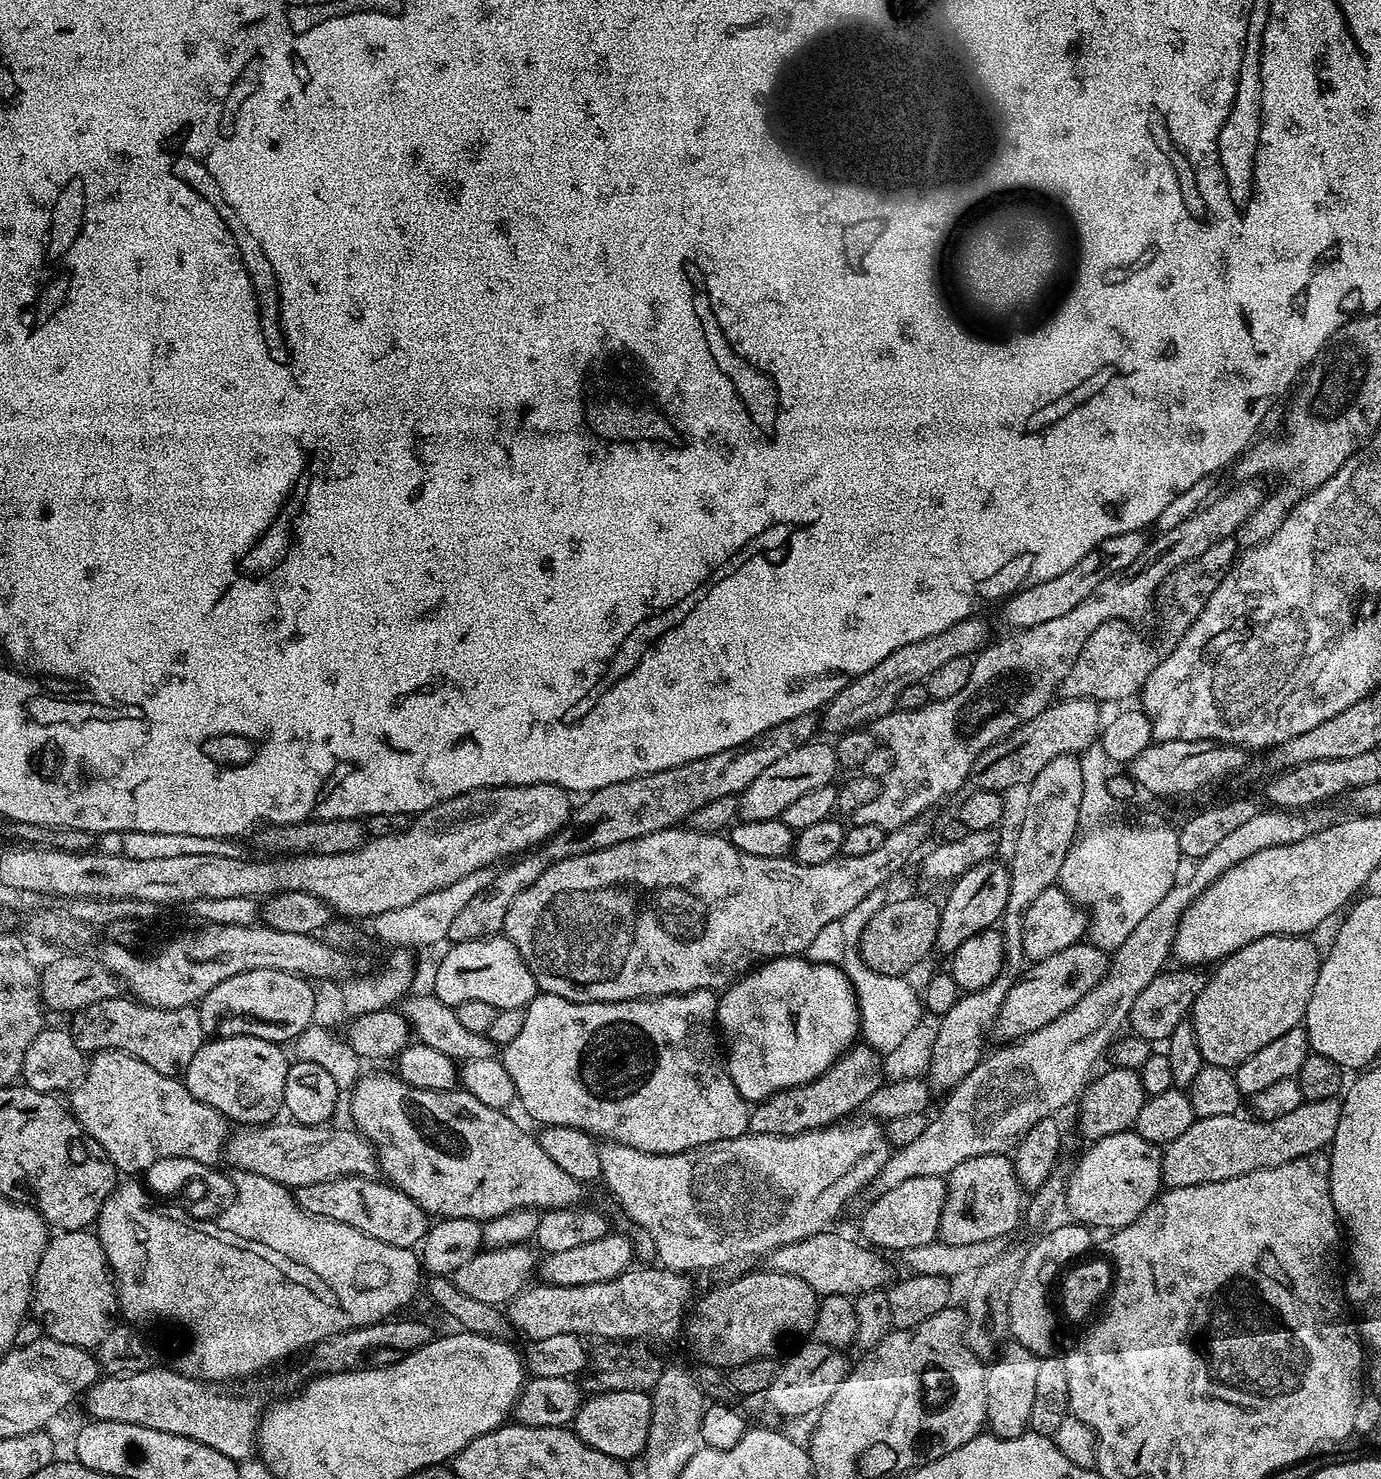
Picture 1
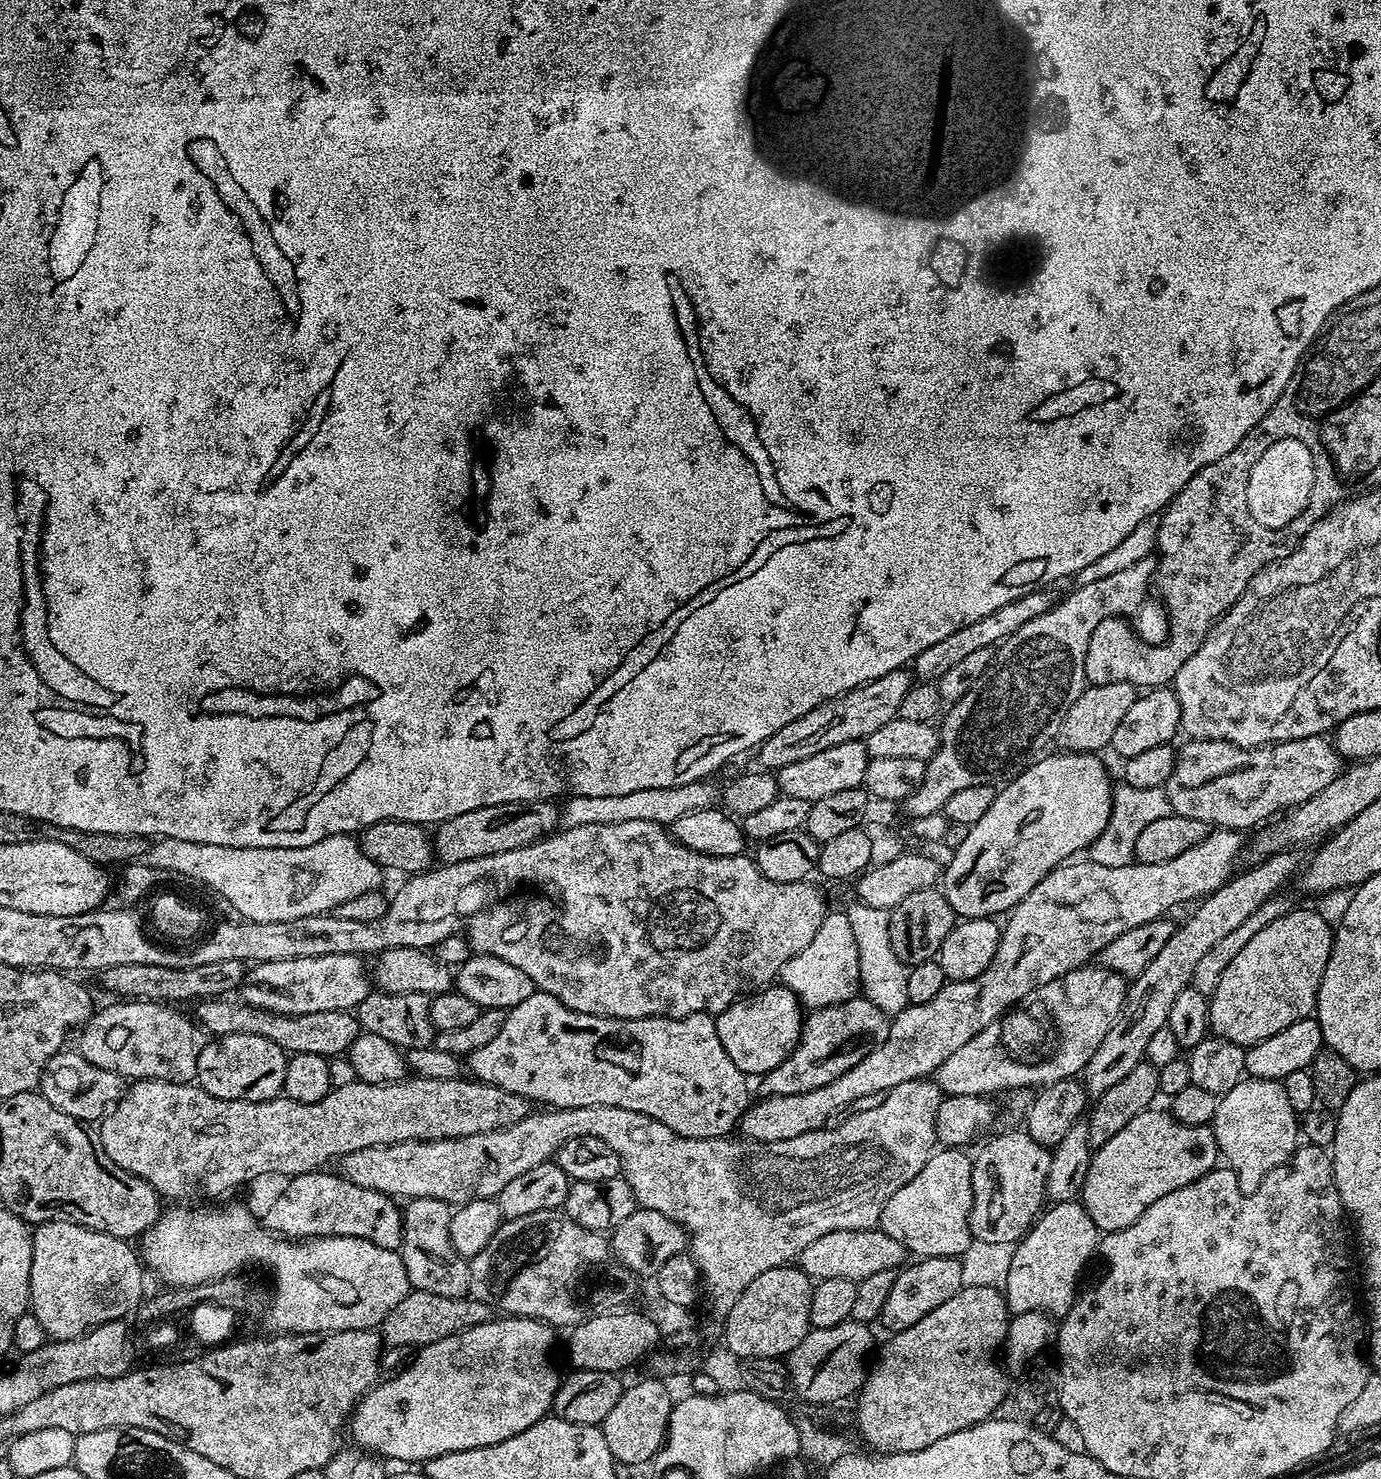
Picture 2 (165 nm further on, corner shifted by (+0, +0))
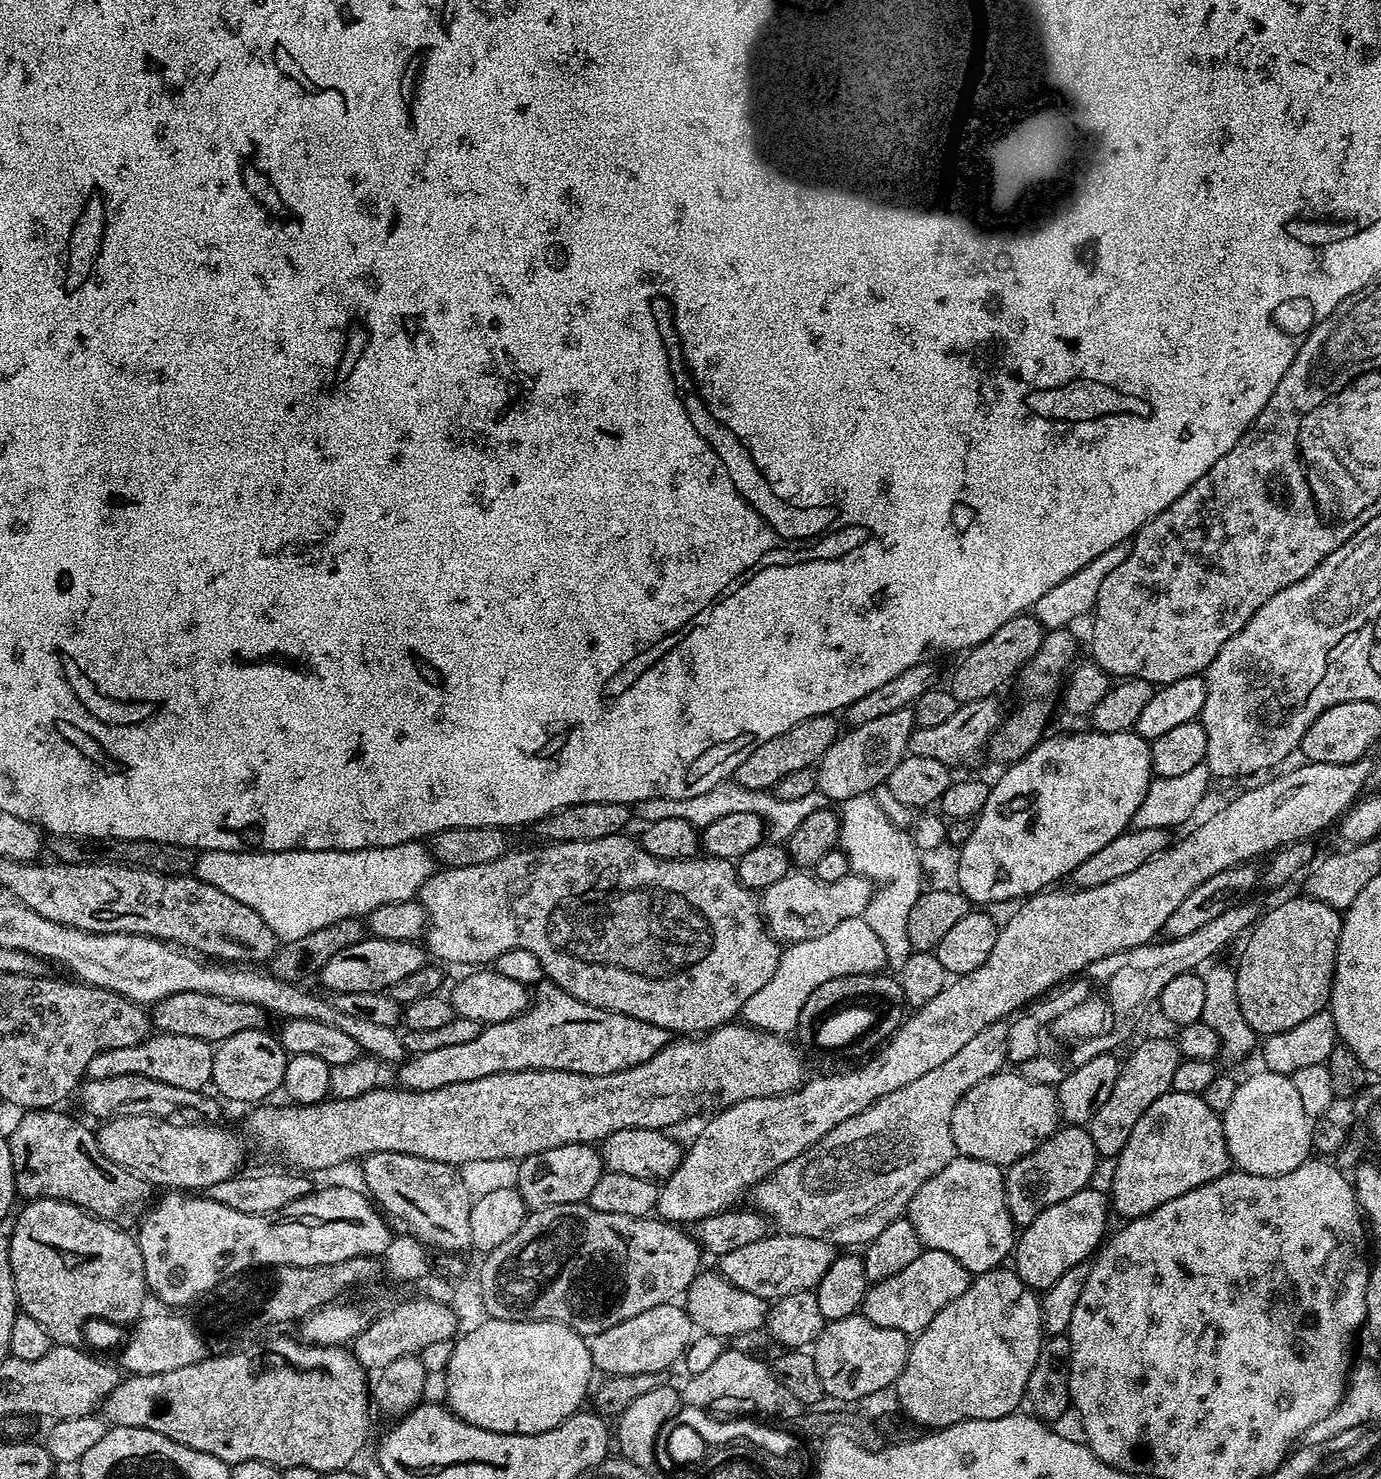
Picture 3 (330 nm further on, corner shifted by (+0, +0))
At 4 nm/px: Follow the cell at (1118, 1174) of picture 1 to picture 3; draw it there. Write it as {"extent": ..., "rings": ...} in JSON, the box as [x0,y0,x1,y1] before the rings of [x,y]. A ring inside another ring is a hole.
{"extent":[1110,1091,1230,1218],"rings":[[[1170,1091],[1162,1094],[1142,1118],[1138,1118],[1134,1130],[1130,1130],[1130,1138],[1126,1138],[1126,1146],[1120,1155],[1115,1157],[1116,1169],[1112,1172],[1112,1192],[1110,1204],[1120,1218],[1145,1216],[1158,1206],[1170,1202],[1170,1198],[1178,1198],[1214,1178],[1229,1171],[1230,1159],[1227,1142],[1223,1132],[1224,1122],[1221,1113],[1210,1110],[1203,1096],[1194,1094],[1178,1094]]]}

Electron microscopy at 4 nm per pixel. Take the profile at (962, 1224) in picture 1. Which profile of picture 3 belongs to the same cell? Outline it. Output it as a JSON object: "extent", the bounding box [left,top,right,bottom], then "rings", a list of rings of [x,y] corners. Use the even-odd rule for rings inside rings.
{"extent":[1004,1126,1098,1226],"rings":[[[1064,1126],[1042,1146],[1038,1146],[1038,1150],[1007,1165],[1004,1172],[1004,1193],[1012,1223],[1023,1226],[1034,1222],[1034,1218],[1038,1218],[1042,1210],[1054,1206],[1054,1202],[1062,1202],[1062,1198],[1070,1198],[1070,1194],[1078,1194],[1078,1190],[1089,1187],[1093,1183],[1096,1163],[1098,1157],[1094,1138],[1090,1138],[1087,1127]]]}

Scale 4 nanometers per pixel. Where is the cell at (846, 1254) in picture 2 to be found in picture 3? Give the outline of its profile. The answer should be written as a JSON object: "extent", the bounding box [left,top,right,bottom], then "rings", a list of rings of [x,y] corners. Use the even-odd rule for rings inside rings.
{"extent":[718,1234,837,1302],"rings":[[[769,1234],[758,1242],[738,1246],[738,1250],[730,1250],[725,1256],[719,1257],[718,1271],[734,1286],[750,1294],[758,1294],[766,1301],[775,1302],[782,1296],[789,1296],[791,1292],[815,1289],[816,1283],[822,1278],[822,1274],[826,1274],[826,1270],[830,1270],[837,1255],[837,1249],[833,1245],[818,1238]]]}

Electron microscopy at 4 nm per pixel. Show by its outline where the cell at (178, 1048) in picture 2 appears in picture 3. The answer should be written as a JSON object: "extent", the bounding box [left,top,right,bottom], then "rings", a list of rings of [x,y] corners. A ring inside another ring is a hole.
{"extent":[86,1032,214,1092],"rings":[[[161,1032],[149,1035],[148,1039],[134,1046],[122,1046],[99,1052],[90,1060],[86,1076],[90,1080],[119,1076],[145,1076],[154,1078],[158,1082],[166,1082],[170,1086],[178,1086],[181,1090],[199,1092],[211,1085],[214,1070],[213,1051],[213,1045],[202,1038]]]}

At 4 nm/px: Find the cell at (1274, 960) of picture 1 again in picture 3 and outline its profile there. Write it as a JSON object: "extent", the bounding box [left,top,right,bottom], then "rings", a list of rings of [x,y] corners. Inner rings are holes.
{"extent":[1235,894,1341,1037],"rings":[[[1297,894],[1293,900],[1284,900],[1277,908],[1272,908],[1268,913],[1259,917],[1258,923],[1247,933],[1246,941],[1248,945],[1244,948],[1244,953],[1240,956],[1240,964],[1235,965],[1236,981],[1238,982],[1238,1006],[1242,1010],[1242,1018],[1250,1022],[1252,1029],[1261,1037],[1273,1036],[1282,1030],[1290,1030],[1298,1026],[1298,1022],[1306,1022],[1306,1018],[1314,1018],[1314,1014],[1325,1011],[1329,1007],[1332,998],[1332,979],[1336,973],[1336,943],[1340,937],[1341,913],[1337,909],[1331,908],[1326,902],[1311,900],[1308,896]]]}

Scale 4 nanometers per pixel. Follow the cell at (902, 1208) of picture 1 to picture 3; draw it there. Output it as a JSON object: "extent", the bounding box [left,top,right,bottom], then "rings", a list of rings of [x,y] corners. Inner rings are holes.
{"extent":[906,1154,1018,1274],"rings":[[[959,1154],[949,1164],[942,1166],[942,1170],[934,1174],[934,1178],[918,1186],[914,1198],[910,1198],[908,1203],[906,1218],[914,1226],[920,1243],[925,1249],[942,1250],[958,1258],[958,1262],[962,1262],[962,1266],[966,1266],[970,1274],[989,1272],[991,1268],[1001,1267],[1007,1261],[1004,1259],[1007,1256],[1009,1259],[1013,1255],[1018,1239],[1018,1228],[1012,1223],[1012,1215],[1006,1202],[1004,1172],[1001,1165],[982,1162]]]}

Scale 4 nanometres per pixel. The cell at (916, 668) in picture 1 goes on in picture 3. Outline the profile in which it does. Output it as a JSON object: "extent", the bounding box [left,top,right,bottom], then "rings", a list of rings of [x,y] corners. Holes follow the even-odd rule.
{"extent":[734,714,842,792],"rings":[[[832,714],[811,716],[798,722],[798,726],[786,730],[786,734],[778,734],[778,738],[770,738],[770,742],[762,742],[762,746],[754,749],[736,767],[734,773],[736,783],[755,792],[772,790],[775,789],[778,781],[786,778],[786,774],[794,774],[794,770],[802,770],[803,768],[811,769],[819,764],[822,754],[826,754],[826,750],[836,741],[836,737],[841,735],[842,728],[838,720],[838,725],[836,725],[836,720],[837,717]]]}

